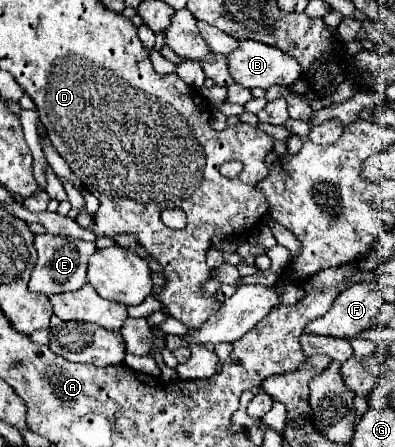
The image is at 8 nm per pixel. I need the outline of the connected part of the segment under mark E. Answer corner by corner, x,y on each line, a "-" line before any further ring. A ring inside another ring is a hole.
42,233
42,235
34,237
34,247
38,251
38,259
36,259
36,265
34,265
30,281
28,281
30,291
54,295
54,293
64,293
64,291
78,291
80,287
86,285
88,259
96,251
94,243

